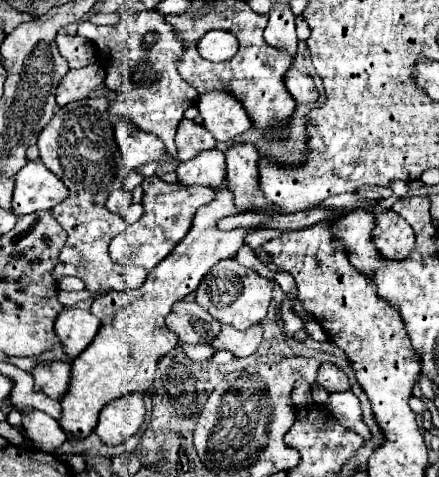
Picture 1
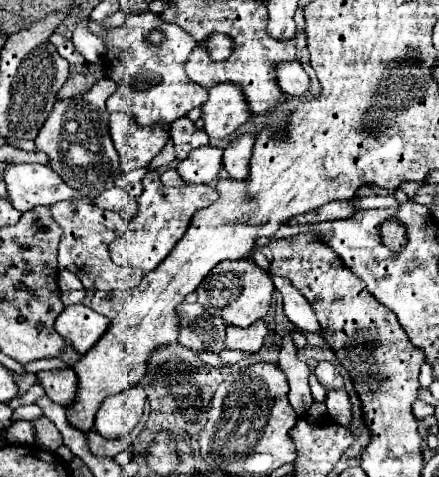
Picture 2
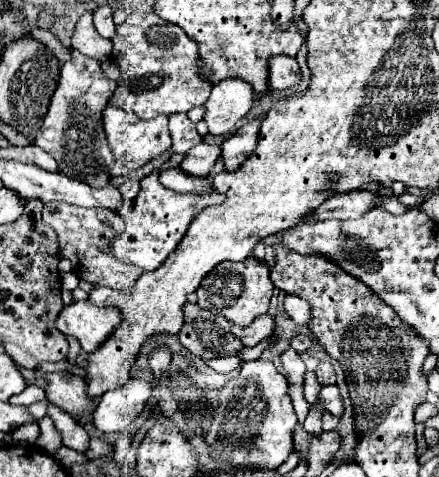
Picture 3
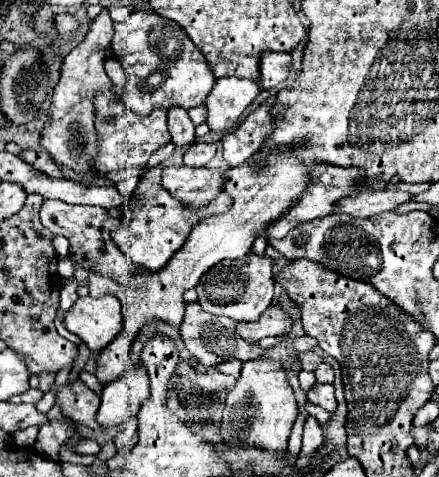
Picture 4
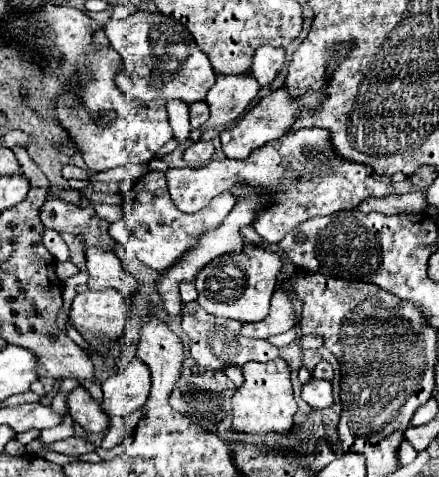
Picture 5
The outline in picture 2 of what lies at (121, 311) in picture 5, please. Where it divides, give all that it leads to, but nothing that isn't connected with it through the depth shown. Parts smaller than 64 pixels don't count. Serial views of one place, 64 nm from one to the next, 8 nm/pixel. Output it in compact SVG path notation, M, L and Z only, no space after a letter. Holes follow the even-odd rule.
M76 304L64 308L64 312L56 318L56 332L80 354L88 352L104 330L108 330L108 318L94 312L88 306Z

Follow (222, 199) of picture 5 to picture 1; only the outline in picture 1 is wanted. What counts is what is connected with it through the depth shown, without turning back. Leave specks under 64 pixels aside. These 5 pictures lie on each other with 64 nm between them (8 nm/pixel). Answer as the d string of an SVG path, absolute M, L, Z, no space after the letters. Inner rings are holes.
M150 176L142 182L144 188L144 216L130 224L126 232L118 234L110 242L110 256L118 264L130 264L130 266L142 266L146 270L160 264L174 248L176 244L188 234L192 226L192 218L196 210L202 204L208 204L214 196L214 188L206 186L184 186L184 184L166 184L158 176Z

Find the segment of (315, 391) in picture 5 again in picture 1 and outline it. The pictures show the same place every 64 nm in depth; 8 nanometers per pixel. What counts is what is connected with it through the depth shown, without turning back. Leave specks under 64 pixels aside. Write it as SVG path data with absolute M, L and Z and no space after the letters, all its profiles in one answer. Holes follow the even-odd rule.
M334 392L328 400L328 410L332 416L348 430L360 434L364 440L370 440L370 430L362 420L360 400L354 392Z

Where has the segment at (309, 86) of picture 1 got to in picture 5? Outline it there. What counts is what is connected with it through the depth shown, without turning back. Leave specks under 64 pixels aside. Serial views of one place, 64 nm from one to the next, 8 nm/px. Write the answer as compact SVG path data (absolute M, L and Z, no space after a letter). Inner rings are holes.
M272 46L258 48L252 64L252 76L258 80L258 84L268 86L282 70L284 60L286 60L286 54L282 48L272 48Z

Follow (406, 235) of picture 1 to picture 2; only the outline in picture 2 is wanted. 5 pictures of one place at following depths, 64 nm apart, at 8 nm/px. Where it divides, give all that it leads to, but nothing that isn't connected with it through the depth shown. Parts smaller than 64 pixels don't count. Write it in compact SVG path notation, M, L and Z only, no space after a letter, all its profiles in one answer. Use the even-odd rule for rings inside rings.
M384 220L380 226L380 240L392 250L402 250L408 240L404 224L400 224L400 220Z

